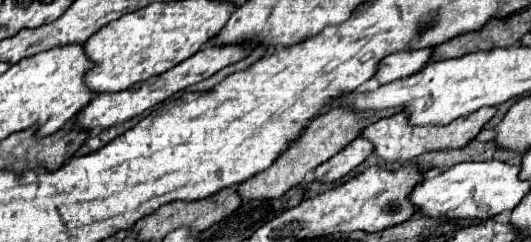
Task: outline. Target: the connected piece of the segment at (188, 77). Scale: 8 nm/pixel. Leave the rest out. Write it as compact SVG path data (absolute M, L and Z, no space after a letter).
M204 46L200 52L196 52L192 58L180 62L178 66L170 68L168 72L160 74L160 76L154 76L150 80L144 80L142 84L138 86L132 86L128 90L122 90L122 92L114 92L114 94L98 94L80 114L78 114L78 124L86 130L94 130L96 126L98 128L108 128L108 126L114 126L114 124L122 124L138 114L142 114L144 110L164 102L166 98L170 98L172 94L196 84L196 82L202 82L210 76L214 76L218 70L238 62L238 60L244 60L246 56L250 54L250 46Z

